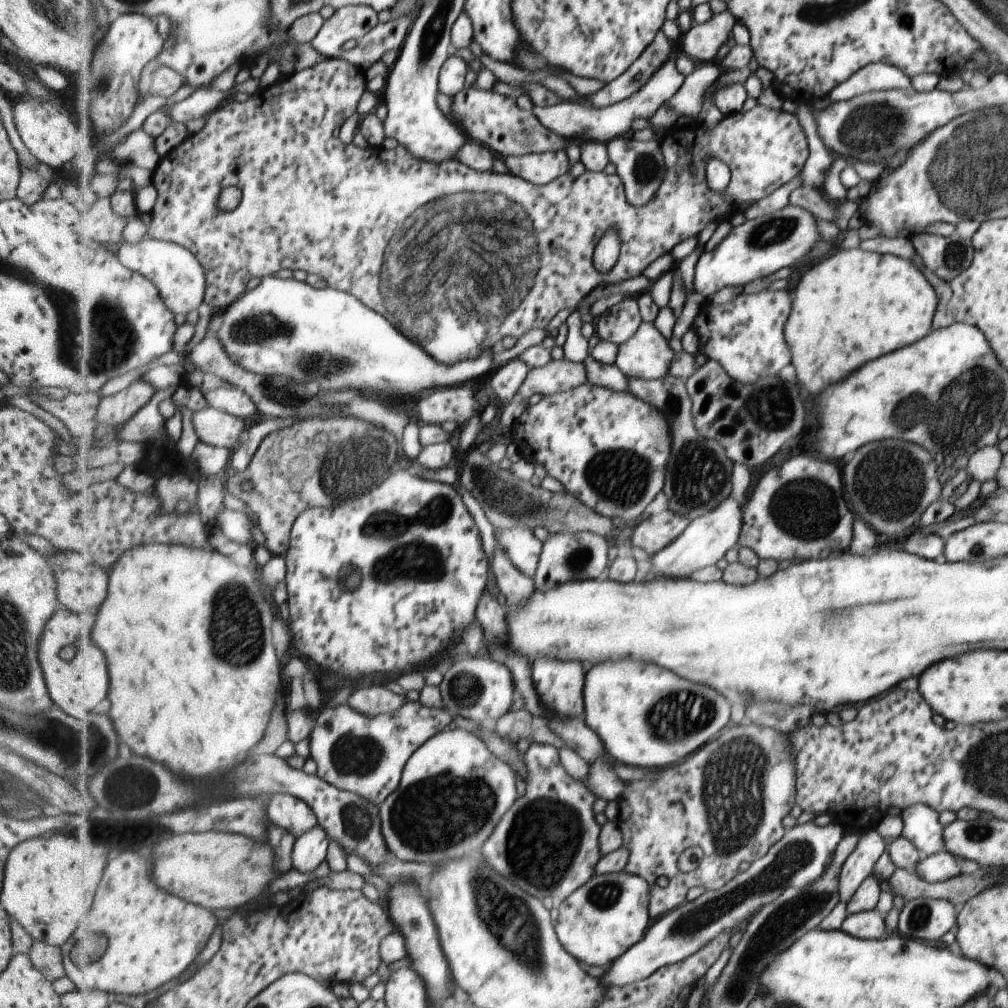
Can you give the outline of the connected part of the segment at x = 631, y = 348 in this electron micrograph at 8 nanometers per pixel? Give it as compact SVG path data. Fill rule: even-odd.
M642 322L637 332L620 345L616 365L629 377L665 378L675 358L665 335L653 322Z

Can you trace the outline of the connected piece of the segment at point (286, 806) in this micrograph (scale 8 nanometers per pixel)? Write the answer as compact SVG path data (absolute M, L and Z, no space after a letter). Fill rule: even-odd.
M287 793L274 794L271 802L269 802L267 812L269 812L269 820L273 820L277 826L281 826L286 831L291 831L297 838L308 833L308 830L313 829L314 826L319 825L317 815L309 804L301 798Z

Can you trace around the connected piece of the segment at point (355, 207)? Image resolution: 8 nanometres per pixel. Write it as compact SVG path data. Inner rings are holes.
M325 59L324 61L296 72L259 89L252 97L244 103L229 100L214 114L207 117L202 130L185 138L175 149L166 156L160 158L152 186L157 190L157 199L153 210L149 213L151 219L149 232L151 238L169 241L187 247L205 267L207 278L209 278L209 289L206 290L205 302L215 311L223 312L229 305L233 305L238 298L247 292L247 286L251 278L271 277L277 270L290 269L304 270L308 274L319 275L327 281L329 287L340 291L354 294L361 302L376 310L379 314L386 316L407 338L414 339L427 354L432 354L439 362L456 363L465 362L467 359L479 358L484 348L498 348L509 342L519 340L527 331L547 328L549 322L565 308L575 308L582 300L589 297L592 291L601 285L614 285L641 276L651 262L655 262L659 256L670 253L677 244L685 242L691 236L699 236L701 230L714 222L716 224L727 221L732 224L740 220L742 214L741 206L749 202L757 202L759 198L771 194L779 186L791 180L799 174L803 163L807 160L807 144L805 136L801 132L801 126L793 113L783 108L768 109L756 104L751 110L733 113L723 117L723 120L714 129L707 130L699 125L694 144L688 146L687 133L683 136L684 128L677 124L658 134L658 140L664 152L666 160L666 177L662 185L649 204L635 208L626 197L626 188L621 177L615 172L605 174L599 171L587 171L573 178L569 173L557 178L556 181L546 185L536 185L520 176L511 173L497 173L493 171L480 171L455 159L444 160L434 163L415 156L404 144L399 144L391 151L385 151L383 147L359 148L352 143L343 144L339 138L335 138L335 130L343 126L347 118L351 118L357 112L357 104L367 90L365 70L355 66L345 59ZM710 159L725 161L732 172L731 184L727 192L718 193L709 190L706 170ZM237 187L242 190L242 201L233 212L224 213L219 210L219 195L224 188ZM617 227L622 240L622 249L617 264L608 272L602 273L594 265L594 254L596 246L602 236L610 228Z

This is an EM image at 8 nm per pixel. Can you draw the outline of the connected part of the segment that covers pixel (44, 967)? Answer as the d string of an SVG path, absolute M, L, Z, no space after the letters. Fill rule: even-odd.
M33 940L27 955L35 970L38 970L47 980L55 982L58 986L64 985L60 947Z

